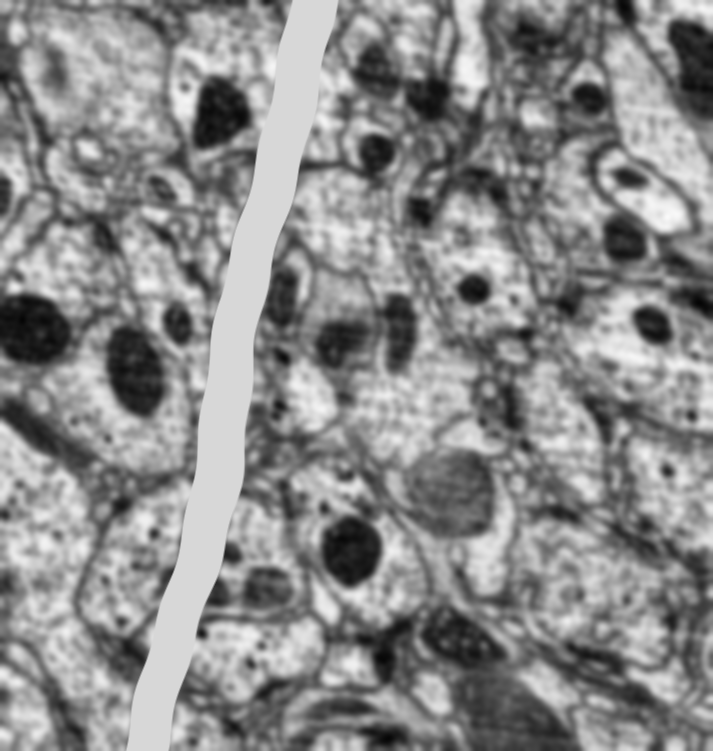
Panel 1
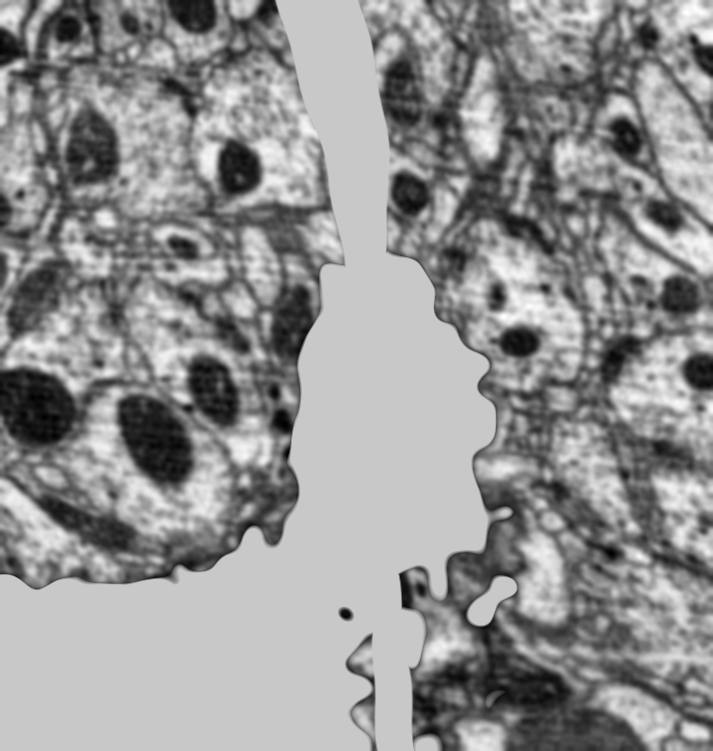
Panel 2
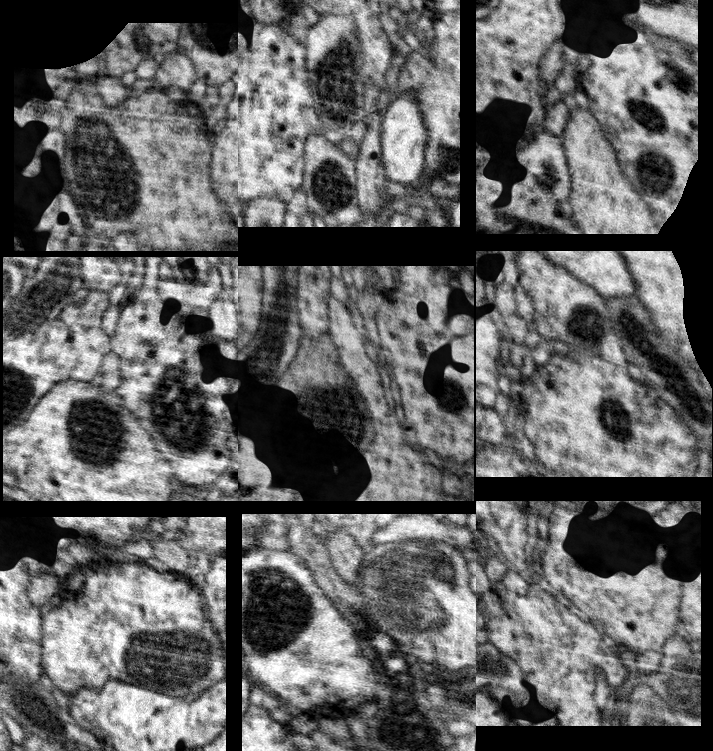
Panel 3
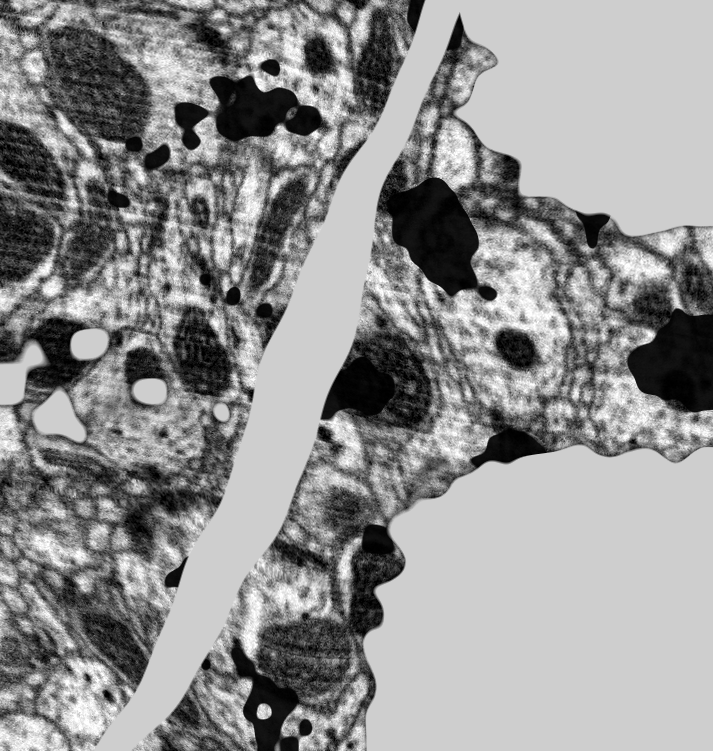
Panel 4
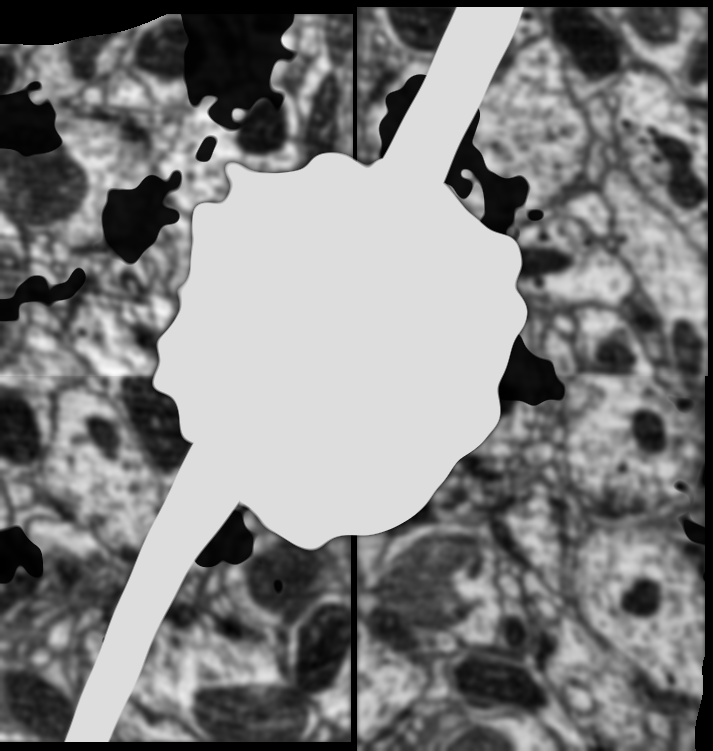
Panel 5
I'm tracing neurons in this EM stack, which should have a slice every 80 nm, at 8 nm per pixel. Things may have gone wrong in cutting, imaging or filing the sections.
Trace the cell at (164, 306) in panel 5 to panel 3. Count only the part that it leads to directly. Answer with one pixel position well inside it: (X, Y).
(223, 319)

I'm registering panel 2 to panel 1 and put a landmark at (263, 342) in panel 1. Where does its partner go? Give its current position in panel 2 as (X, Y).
(270, 397)

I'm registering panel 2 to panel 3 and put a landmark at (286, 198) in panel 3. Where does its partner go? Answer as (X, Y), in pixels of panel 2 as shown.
(313, 203)

